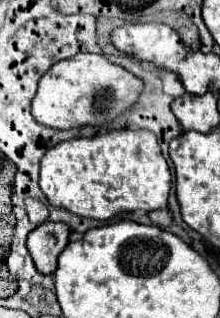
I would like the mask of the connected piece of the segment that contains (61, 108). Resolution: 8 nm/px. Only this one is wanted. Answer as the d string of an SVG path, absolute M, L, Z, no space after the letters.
M83 53L55 63L39 81L33 99L33 117L53 129L75 129L113 121L135 105L143 83L119 65L109 63L103 55Z

